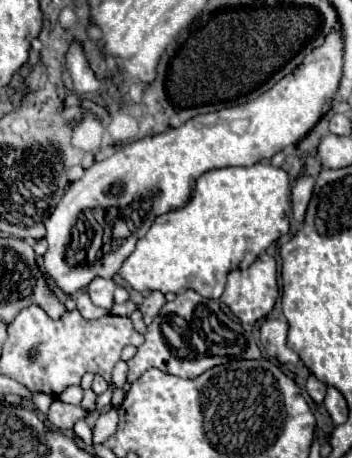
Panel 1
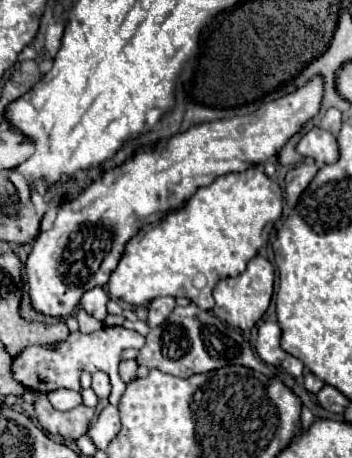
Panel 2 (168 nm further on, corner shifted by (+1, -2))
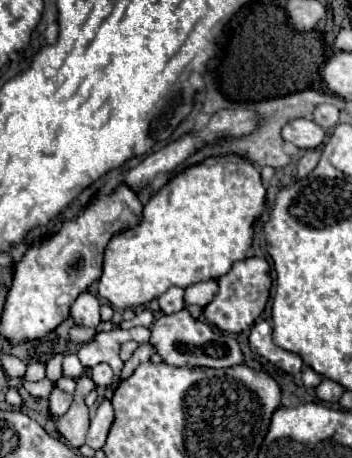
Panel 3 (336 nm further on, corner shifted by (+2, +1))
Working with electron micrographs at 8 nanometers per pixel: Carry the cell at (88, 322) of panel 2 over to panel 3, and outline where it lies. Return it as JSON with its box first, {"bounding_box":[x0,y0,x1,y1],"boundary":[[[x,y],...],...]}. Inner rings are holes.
{"bounding_box":[69,326,95,344],"boundary":[[[73,326],[69,330],[69,338],[73,344],[85,344],[89,340],[93,340],[95,336],[95,328],[85,328],[85,326]]]}

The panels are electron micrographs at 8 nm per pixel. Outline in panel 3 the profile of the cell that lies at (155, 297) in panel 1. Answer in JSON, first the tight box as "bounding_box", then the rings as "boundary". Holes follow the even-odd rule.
{"bounding_box":[159,286,185,314],"boundary":[[[171,286],[161,298],[159,298],[159,306],[165,314],[175,314],[179,310],[185,308],[185,290]]]}

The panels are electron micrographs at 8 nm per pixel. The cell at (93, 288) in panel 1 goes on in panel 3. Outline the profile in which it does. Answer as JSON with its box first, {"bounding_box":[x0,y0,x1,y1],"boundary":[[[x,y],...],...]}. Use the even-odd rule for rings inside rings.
{"bounding_box":[71,292,101,328],"boundary":[[[89,292],[79,294],[79,298],[71,306],[71,318],[79,326],[95,328],[101,322],[101,318],[99,318],[99,300],[95,296],[91,296]]]}

